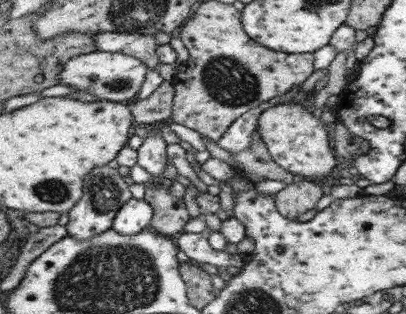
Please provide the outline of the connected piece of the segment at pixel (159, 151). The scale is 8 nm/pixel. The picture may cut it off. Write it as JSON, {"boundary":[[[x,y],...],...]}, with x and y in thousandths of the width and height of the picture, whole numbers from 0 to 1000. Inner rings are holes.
{"boundary":[[[382,395],[352,401],[345,411],[352,455],[340,471],[340,525],[362,541],[372,561],[397,567],[397,548],[416,522],[411,503],[411,452],[397,433],[397,411]]]}

